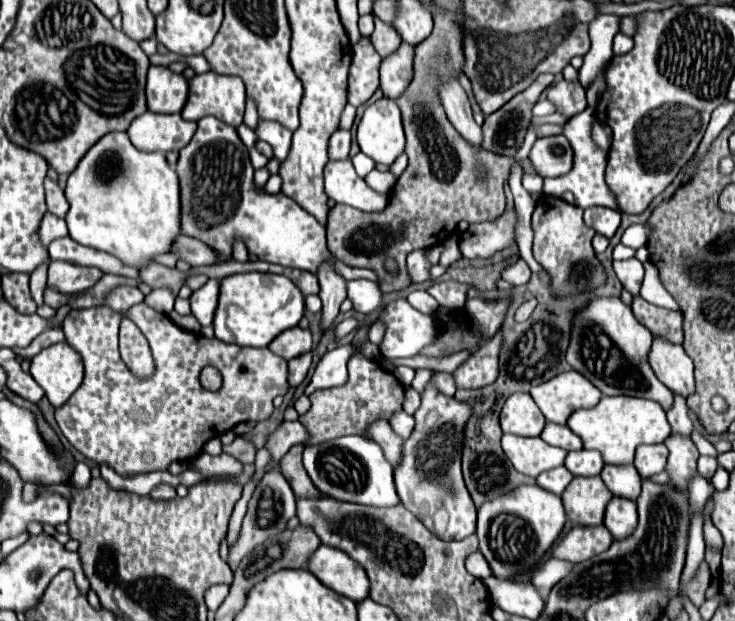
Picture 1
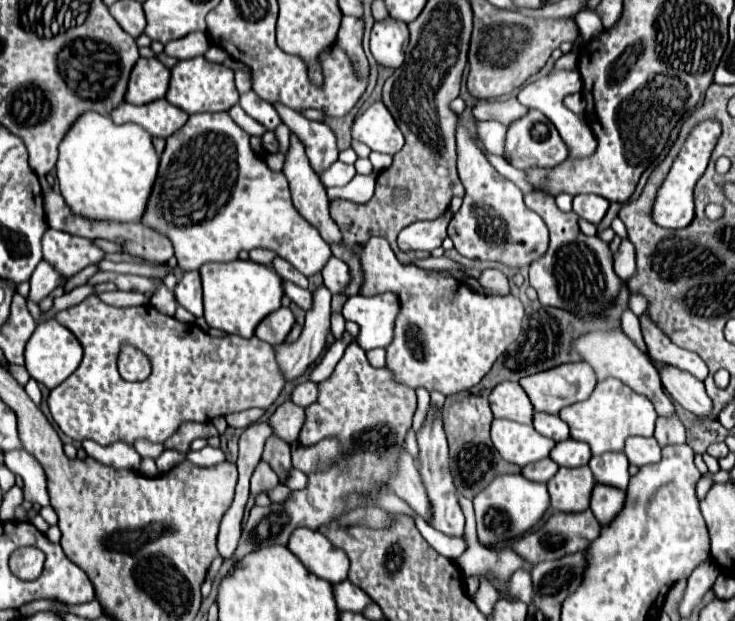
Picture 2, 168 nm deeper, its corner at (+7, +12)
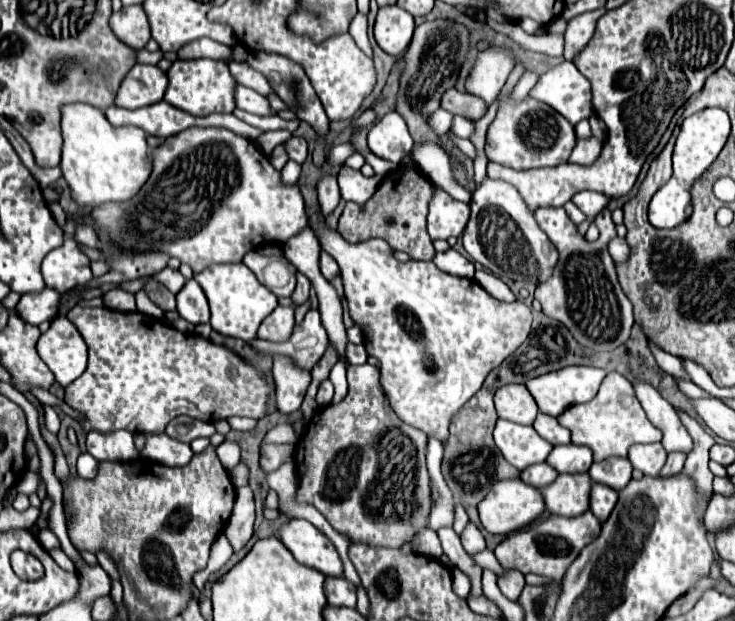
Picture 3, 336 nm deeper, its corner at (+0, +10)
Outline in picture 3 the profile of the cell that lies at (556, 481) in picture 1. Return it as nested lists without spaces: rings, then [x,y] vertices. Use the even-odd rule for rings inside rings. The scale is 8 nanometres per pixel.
[[[542,462],[542,464],[534,464],[534,466],[528,466],[526,470],[522,470],[520,478],[534,486],[534,488],[544,488],[548,484],[552,484],[556,480],[558,472],[548,464],[548,462]]]

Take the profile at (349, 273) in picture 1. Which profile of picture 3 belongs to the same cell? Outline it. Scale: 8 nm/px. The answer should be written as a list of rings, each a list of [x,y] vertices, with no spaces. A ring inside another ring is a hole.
[[[200,126],[188,128],[188,130],[184,130],[184,132],[176,134],[176,136],[166,138],[164,144],[154,150],[154,170],[150,174],[146,186],[142,186],[142,194],[138,194],[138,198],[134,198],[134,202],[126,202],[126,206],[102,206],[102,210],[92,210],[92,214],[94,214],[94,218],[98,218],[98,222],[102,222],[102,226],[106,226],[108,234],[124,250],[160,250],[160,252],[166,252],[166,254],[178,258],[180,262],[188,264],[194,270],[194,274],[202,272],[204,268],[208,268],[212,264],[242,262],[246,252],[256,250],[266,242],[286,244],[292,236],[300,234],[308,226],[308,216],[306,216],[306,210],[304,210],[304,198],[302,198],[302,192],[300,192],[298,184],[284,184],[280,172],[254,146],[254,142],[250,142],[244,136],[238,136],[238,134],[234,134],[234,132],[226,130],[226,128],[200,128]]]

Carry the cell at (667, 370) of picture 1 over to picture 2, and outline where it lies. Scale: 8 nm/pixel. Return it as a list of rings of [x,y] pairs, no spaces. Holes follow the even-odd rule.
[[[665,366],[661,370],[661,382],[669,392],[669,396],[691,414],[699,418],[707,418],[711,414],[713,402],[707,396],[703,382],[693,378],[689,372],[683,372],[673,366]]]

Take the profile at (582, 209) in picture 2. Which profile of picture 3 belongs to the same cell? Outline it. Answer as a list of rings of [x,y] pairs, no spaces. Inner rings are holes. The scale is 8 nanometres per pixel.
[[[584,190],[582,194],[576,194],[576,196],[572,198],[572,202],[588,216],[588,220],[594,220],[594,218],[608,206],[610,200],[608,200],[604,194]]]

